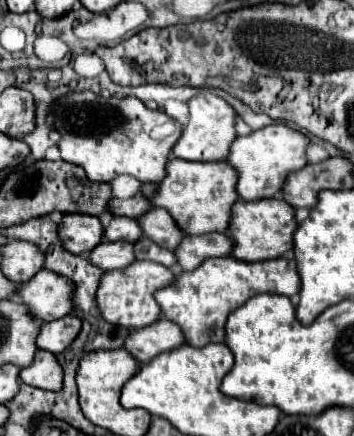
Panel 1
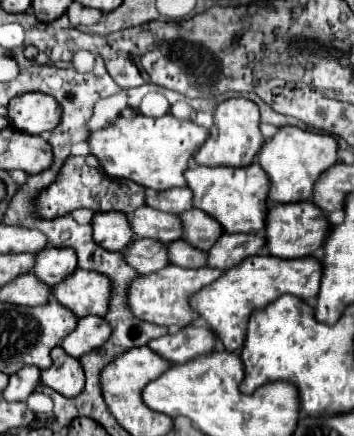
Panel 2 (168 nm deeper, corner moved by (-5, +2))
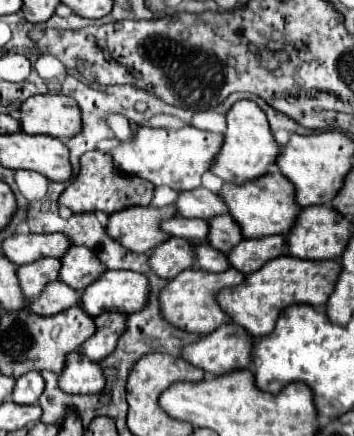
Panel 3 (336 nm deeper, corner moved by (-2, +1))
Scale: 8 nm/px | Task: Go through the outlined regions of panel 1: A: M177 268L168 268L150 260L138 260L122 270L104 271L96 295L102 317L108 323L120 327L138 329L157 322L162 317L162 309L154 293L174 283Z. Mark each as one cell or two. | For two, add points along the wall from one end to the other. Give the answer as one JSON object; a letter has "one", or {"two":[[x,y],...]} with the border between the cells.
{"A":"one"}

